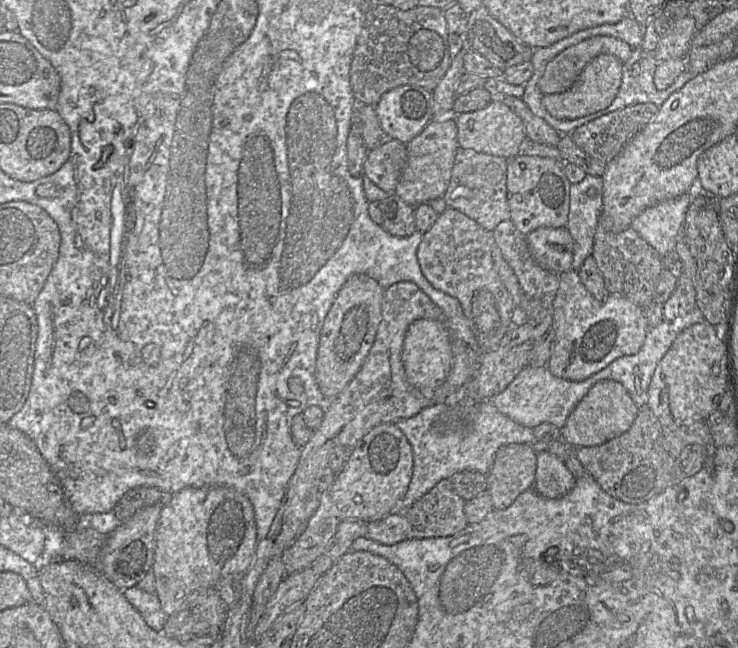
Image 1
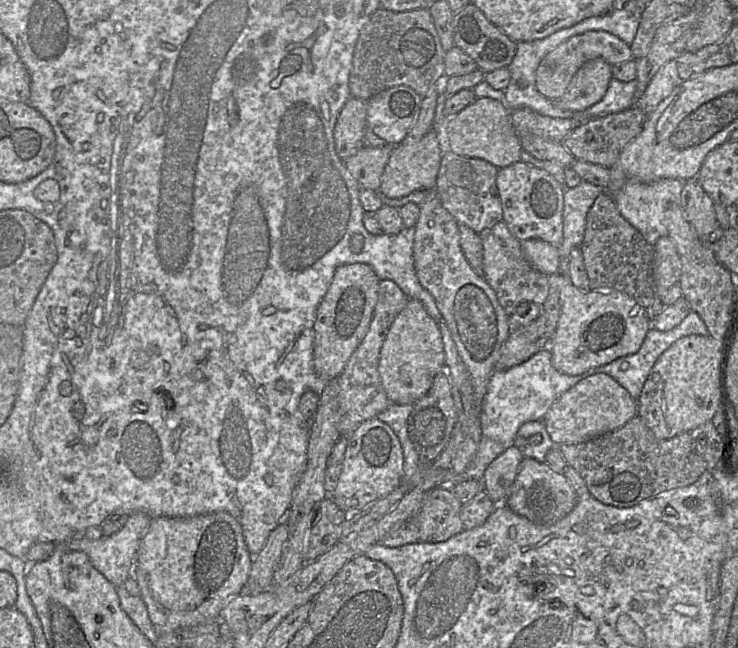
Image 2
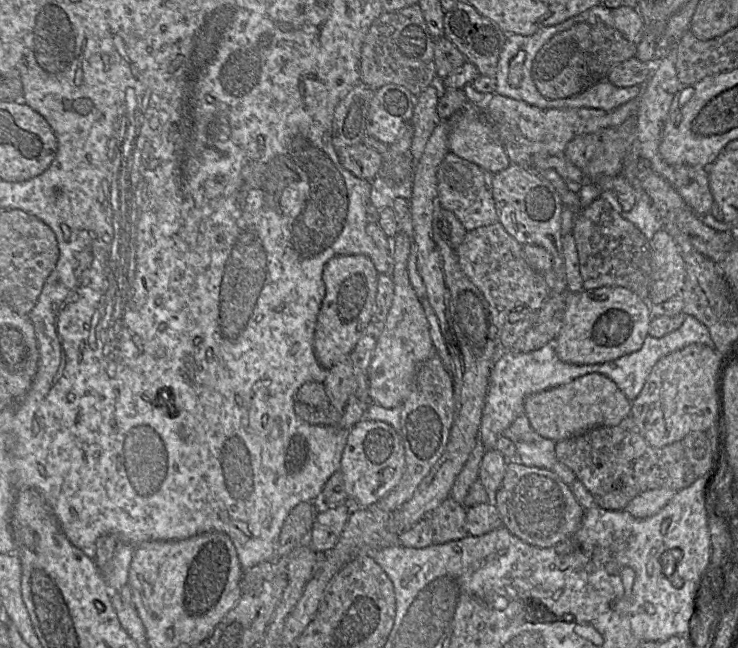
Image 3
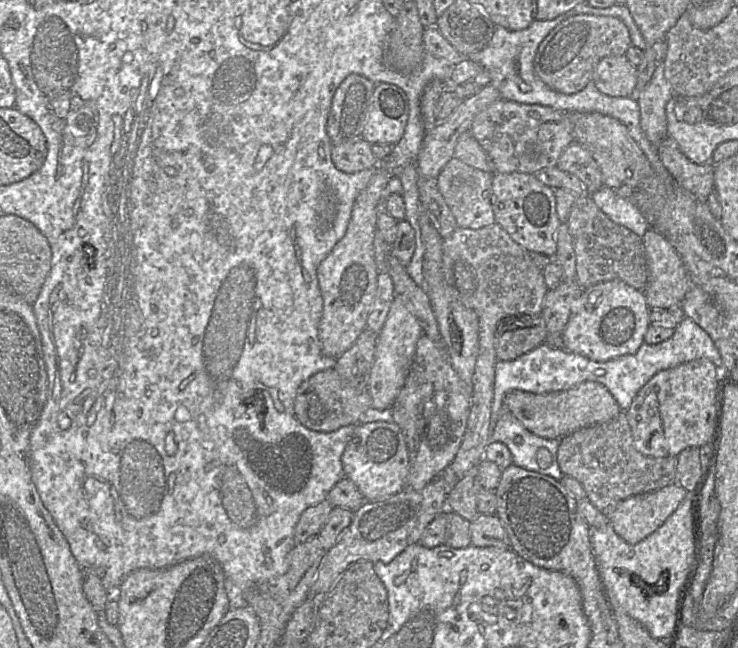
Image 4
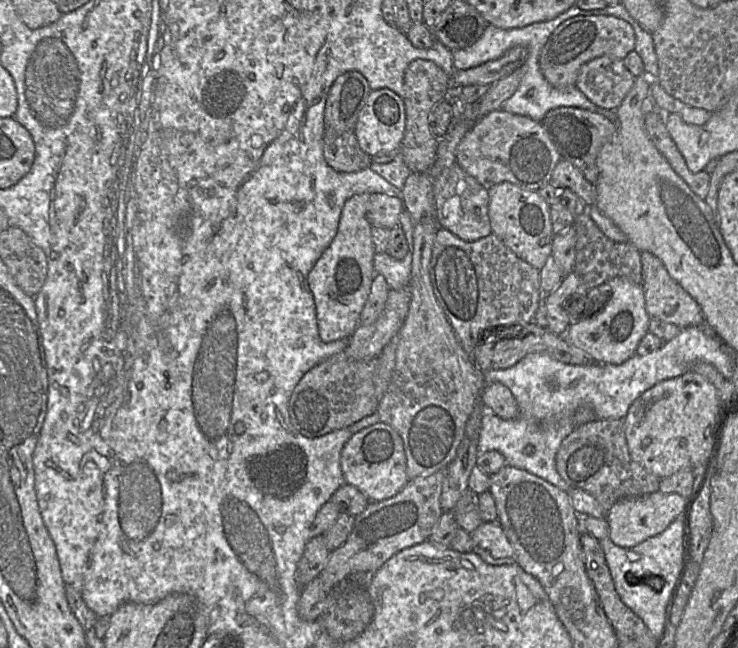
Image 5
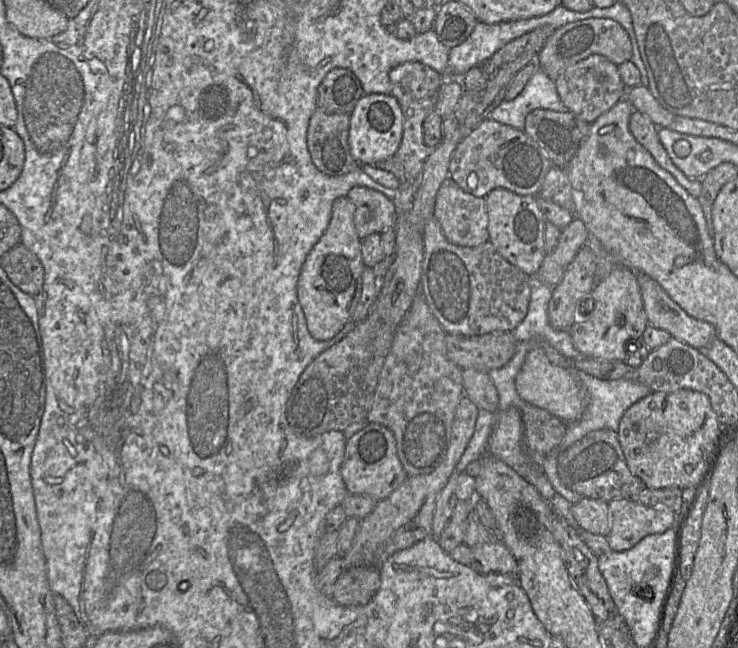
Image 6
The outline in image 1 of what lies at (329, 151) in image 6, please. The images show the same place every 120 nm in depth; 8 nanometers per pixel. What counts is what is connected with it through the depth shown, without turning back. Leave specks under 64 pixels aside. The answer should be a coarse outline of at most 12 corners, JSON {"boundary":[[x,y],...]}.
{"boundary":[[391,139],[368,150],[363,174],[392,194],[406,144]]}

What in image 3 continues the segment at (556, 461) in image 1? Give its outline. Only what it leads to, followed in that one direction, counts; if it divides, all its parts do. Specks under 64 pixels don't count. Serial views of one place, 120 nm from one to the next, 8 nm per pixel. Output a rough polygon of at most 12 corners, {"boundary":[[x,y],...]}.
{"boundary":[[508,461],[493,503],[502,526],[549,548],[585,509],[552,470]]}

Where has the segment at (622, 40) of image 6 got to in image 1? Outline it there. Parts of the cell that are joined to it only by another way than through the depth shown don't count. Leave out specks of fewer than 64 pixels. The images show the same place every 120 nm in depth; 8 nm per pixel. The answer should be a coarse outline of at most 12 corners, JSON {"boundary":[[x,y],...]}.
{"boundary":[[611,36],[568,47],[546,65],[540,92],[567,91],[602,54],[623,64],[632,48]]}

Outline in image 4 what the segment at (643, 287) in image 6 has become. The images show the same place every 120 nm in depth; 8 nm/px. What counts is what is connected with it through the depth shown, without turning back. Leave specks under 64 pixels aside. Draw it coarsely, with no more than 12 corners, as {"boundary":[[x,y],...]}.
{"boundary":[[656,230],[642,237],[646,304],[681,306],[691,282],[674,247]]}

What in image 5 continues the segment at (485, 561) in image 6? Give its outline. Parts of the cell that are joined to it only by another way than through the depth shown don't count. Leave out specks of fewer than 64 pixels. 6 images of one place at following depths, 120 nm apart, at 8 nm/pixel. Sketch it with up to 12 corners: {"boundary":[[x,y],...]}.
{"boundary":[[483,522],[470,536],[472,552],[498,565],[515,562],[498,522]]}

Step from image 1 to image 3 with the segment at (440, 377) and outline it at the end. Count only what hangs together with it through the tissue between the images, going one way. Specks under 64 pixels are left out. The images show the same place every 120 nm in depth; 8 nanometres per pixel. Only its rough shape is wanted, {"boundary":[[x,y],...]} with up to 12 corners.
{"boundary":[[398,232],[394,297],[368,368],[369,399],[402,406],[436,354]]}

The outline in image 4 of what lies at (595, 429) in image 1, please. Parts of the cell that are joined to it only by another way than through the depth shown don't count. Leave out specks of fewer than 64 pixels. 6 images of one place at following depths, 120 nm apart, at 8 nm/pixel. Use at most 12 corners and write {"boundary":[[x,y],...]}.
{"boundary":[[593,381],[546,394],[512,390],[504,411],[562,439],[621,412]]}

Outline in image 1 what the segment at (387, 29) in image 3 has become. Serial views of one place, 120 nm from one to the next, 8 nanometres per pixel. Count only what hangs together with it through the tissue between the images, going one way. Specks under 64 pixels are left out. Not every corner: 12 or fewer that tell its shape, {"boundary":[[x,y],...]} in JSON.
{"boundary":[[379,3],[357,37],[357,104],[450,65],[442,9]]}

